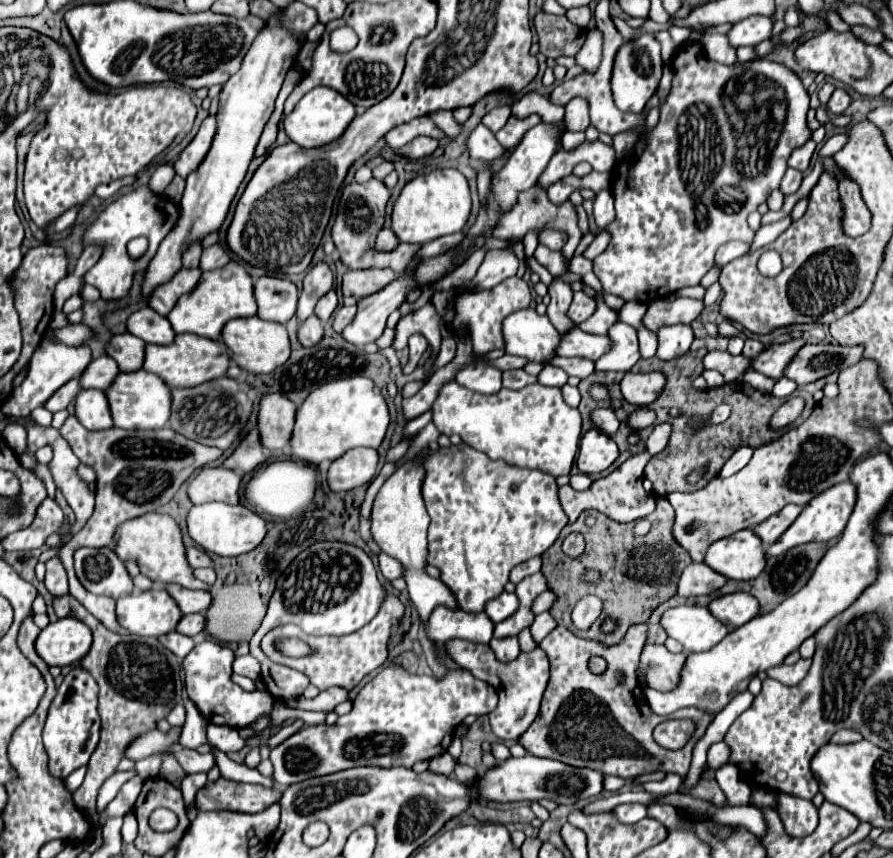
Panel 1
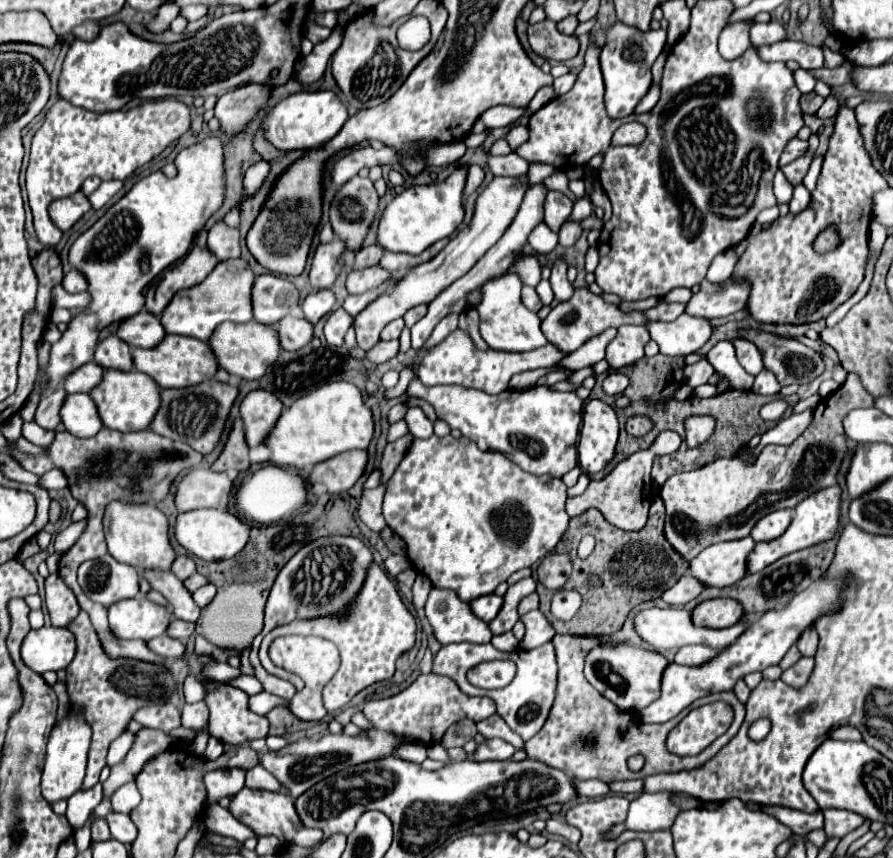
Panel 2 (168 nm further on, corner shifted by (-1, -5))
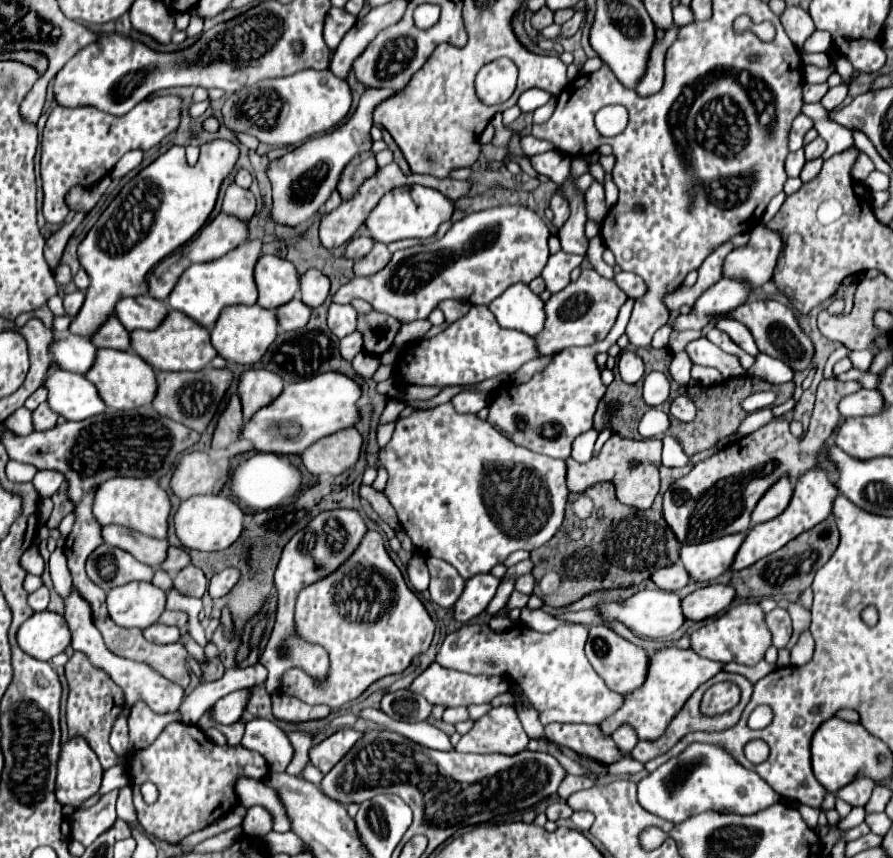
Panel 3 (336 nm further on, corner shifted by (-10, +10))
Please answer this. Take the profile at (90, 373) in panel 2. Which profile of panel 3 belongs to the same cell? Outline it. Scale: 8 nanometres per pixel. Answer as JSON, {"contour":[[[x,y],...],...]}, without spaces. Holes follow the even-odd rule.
{"contour":[[[68,333],[66,337],[54,339],[50,343],[50,355],[60,369],[72,373],[86,373],[94,363],[96,347],[90,343],[90,339]]]}

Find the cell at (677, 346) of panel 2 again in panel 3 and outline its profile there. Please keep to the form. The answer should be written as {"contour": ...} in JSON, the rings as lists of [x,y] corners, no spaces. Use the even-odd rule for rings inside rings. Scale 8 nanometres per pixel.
{"contour":[[[730,277],[720,279],[716,285],[712,285],[704,295],[696,301],[692,311],[688,315],[680,315],[674,323],[674,329],[684,331],[684,329],[704,329],[710,319],[716,315],[728,313],[736,309],[738,305],[746,303],[750,297],[752,289],[746,285],[746,281],[734,281]]]}

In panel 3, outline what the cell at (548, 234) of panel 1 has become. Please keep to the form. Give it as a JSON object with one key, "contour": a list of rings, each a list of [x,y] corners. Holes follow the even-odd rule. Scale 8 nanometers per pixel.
{"contour":[[[596,181],[590,185],[590,189],[586,191],[586,209],[588,209],[588,219],[602,223],[602,219],[608,213],[608,207],[604,201],[604,183]]]}

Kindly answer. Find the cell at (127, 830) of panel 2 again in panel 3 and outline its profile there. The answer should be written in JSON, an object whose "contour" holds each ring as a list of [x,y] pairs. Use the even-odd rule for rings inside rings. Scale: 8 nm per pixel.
{"contour":[[[130,787],[120,789],[118,801],[116,801],[116,811],[118,811],[118,817],[120,817],[122,821],[132,821],[132,823],[136,823],[136,809],[134,809],[134,805],[132,805],[132,789],[130,789]]]}

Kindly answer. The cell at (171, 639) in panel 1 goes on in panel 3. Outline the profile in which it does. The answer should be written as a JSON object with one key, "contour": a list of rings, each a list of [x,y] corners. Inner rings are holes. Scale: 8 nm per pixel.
{"contour":[[[154,623],[154,625],[144,629],[144,637],[150,643],[168,645],[168,643],[180,641],[180,629],[178,627],[168,627],[168,625],[162,625],[162,623]]]}

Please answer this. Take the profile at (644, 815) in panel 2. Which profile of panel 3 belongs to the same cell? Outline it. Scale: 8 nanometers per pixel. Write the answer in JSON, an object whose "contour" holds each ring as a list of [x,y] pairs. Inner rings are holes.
{"contour":[[[710,743],[688,745],[688,749],[678,757],[666,761],[638,783],[638,803],[646,811],[672,823],[682,823],[702,811],[750,815],[778,803],[780,799],[782,797],[762,777],[758,777],[758,773],[734,761],[724,747]]]}

